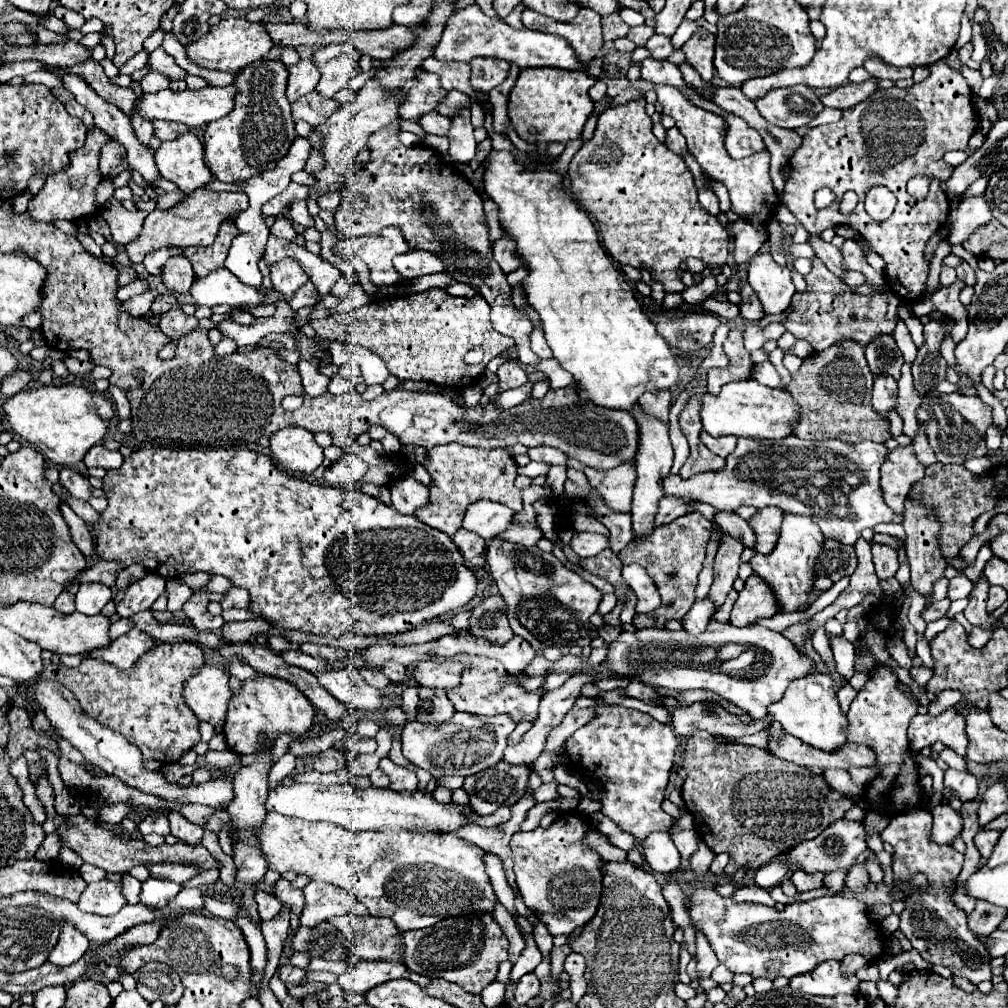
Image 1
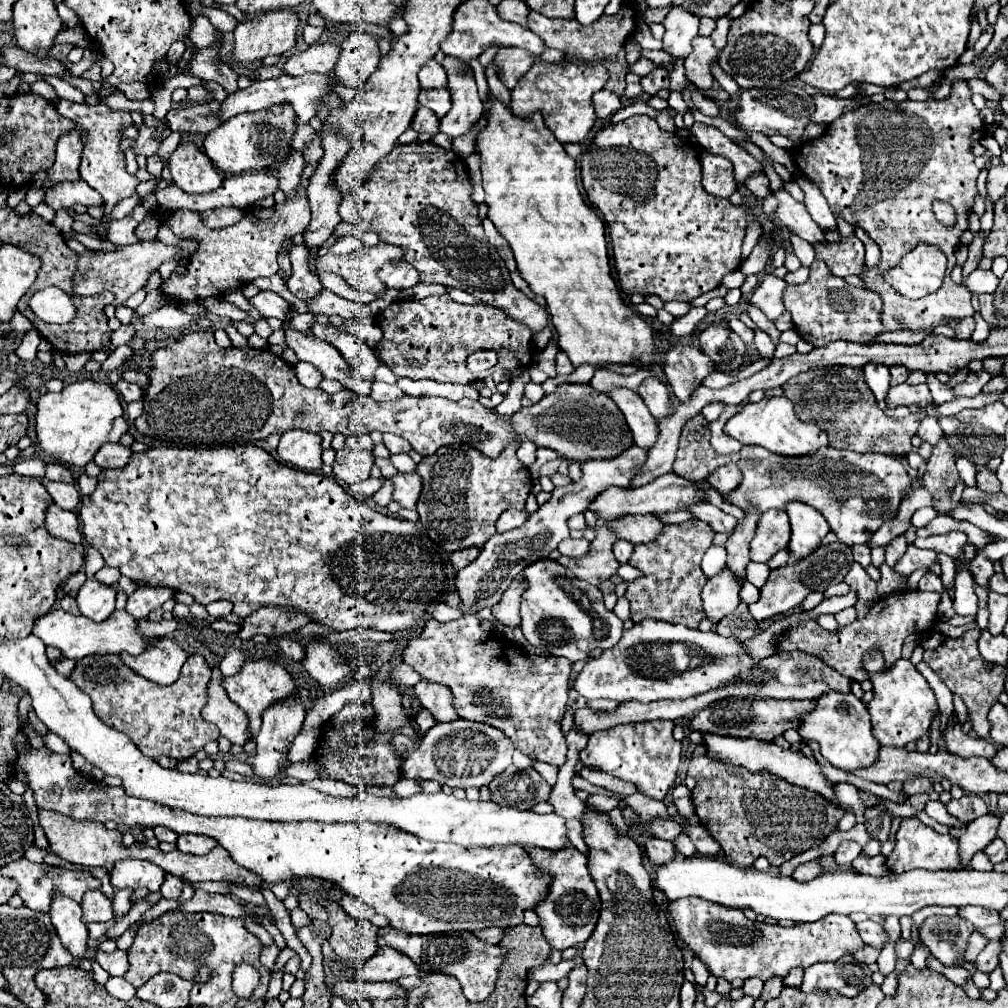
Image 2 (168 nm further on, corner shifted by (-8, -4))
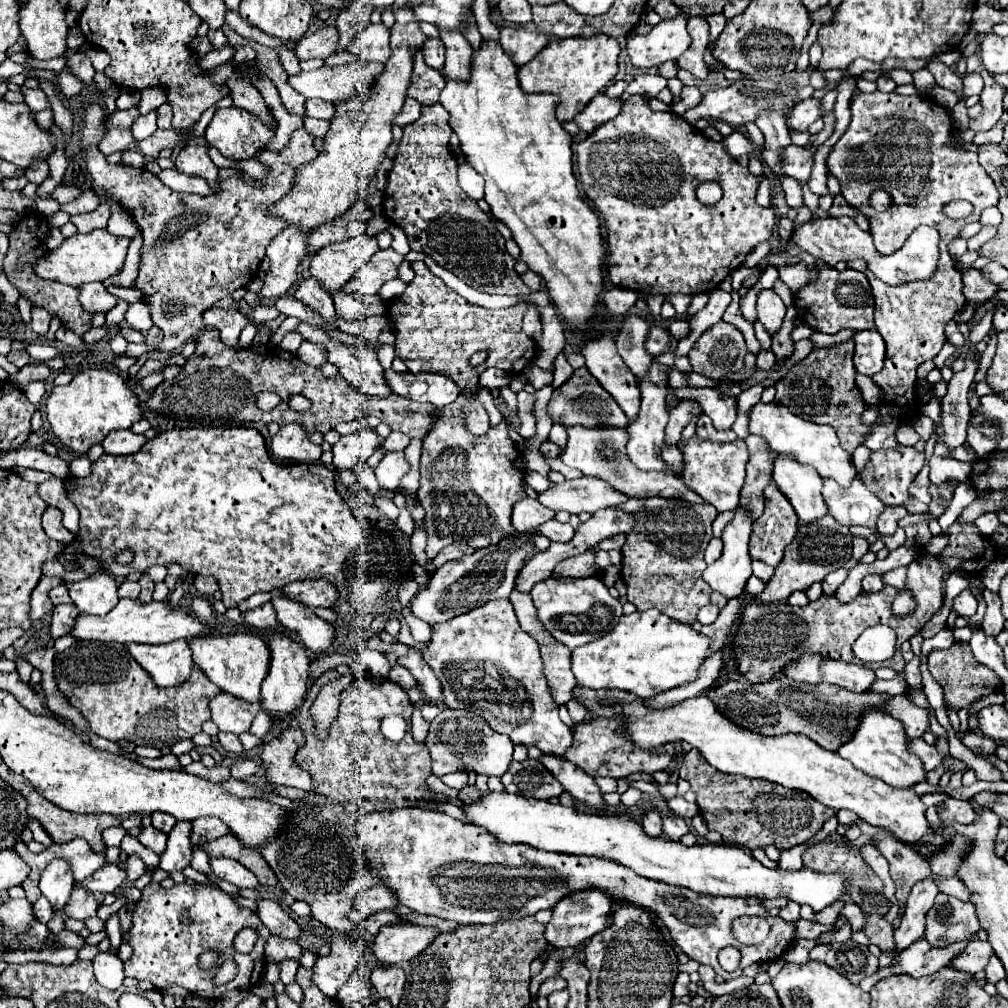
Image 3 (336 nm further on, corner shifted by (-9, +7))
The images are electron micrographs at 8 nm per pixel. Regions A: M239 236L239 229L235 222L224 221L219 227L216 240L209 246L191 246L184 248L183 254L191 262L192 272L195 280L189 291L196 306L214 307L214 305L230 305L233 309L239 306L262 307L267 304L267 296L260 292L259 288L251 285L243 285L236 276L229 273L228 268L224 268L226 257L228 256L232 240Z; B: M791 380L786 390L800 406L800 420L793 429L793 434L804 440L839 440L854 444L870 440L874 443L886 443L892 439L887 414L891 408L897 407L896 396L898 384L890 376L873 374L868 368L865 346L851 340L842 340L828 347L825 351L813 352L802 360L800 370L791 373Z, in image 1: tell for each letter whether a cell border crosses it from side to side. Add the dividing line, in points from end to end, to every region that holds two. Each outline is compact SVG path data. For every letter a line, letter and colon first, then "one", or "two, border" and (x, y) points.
A: two, border (223, 268), (220, 267), (203, 277), (195, 278)
B: two, border (874, 374), (872, 377), (870, 403), (886, 418)

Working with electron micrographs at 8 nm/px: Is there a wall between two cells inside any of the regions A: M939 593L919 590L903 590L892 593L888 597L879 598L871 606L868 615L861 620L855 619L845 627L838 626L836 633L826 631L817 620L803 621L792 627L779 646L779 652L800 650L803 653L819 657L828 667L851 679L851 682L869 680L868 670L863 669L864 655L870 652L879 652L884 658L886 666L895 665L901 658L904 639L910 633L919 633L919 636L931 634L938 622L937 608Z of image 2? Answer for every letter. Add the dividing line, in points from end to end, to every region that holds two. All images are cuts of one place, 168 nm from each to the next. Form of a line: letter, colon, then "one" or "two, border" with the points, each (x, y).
A: one

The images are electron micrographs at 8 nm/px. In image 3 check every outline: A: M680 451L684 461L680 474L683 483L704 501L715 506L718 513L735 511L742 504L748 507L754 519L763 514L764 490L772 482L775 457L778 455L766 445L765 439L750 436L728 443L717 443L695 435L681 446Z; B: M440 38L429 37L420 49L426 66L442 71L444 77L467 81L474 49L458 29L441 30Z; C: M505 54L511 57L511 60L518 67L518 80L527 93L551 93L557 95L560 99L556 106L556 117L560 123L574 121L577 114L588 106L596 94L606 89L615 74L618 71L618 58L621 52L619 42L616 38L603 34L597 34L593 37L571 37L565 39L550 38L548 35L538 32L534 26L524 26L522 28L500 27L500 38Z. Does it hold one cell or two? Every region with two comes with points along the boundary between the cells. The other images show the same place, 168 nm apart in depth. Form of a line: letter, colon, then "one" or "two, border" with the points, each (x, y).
A: two, border (745, 439), (748, 457), (745, 464), (743, 484), (739, 492), (739, 501), (741, 503)
B: two, border (440, 38), (445, 50), (444, 63), (441, 66), (442, 70)
C: two, border (551, 38), (529, 61), (518, 67)

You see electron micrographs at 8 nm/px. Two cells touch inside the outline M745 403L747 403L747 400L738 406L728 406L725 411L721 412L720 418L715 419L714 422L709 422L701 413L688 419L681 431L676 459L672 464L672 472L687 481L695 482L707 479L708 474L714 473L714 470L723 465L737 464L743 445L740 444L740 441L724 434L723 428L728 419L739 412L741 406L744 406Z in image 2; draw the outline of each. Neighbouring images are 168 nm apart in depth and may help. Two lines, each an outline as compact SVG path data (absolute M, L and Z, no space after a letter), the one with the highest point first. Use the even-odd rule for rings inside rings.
M747 400L738 406L728 406L725 411L721 412L720 418L715 419L714 422L710 422L710 443L711 447L714 448L714 452L723 456L740 453L743 445L740 444L740 441L724 434L723 428L728 419L732 417L732 415L735 415L736 412L739 412L741 406L744 406L745 403L747 403Z
M701 413L688 419L679 438L673 473L687 481L702 481L723 465L737 464L739 454L720 455L710 443L710 422Z

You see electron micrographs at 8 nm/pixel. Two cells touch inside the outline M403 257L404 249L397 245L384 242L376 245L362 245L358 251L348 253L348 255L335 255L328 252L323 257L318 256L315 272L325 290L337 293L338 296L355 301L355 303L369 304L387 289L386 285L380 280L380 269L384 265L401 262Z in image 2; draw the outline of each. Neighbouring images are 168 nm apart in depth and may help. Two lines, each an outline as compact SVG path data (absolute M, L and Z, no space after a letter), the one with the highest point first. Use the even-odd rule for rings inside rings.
M378 243L376 245L362 245L354 253L335 255L326 253L316 259L316 274L323 272L335 273L351 286L351 288L367 291L380 296L386 285L380 280L379 272L384 265L401 262L404 249L397 245Z
M323 272L319 273L318 276L325 290L337 293L338 296L355 301L355 303L369 304L378 297L367 291L351 288L347 281L343 280L341 276L335 275L335 273Z

